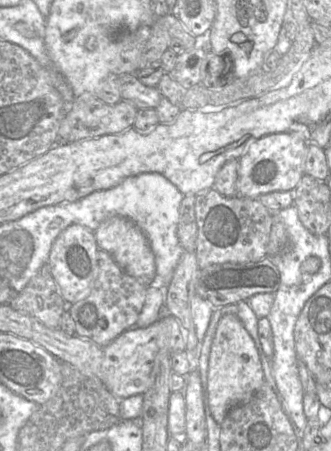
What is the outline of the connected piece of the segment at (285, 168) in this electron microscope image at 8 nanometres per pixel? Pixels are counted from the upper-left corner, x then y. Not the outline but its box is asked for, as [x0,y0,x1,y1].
[237,133,309,198]

